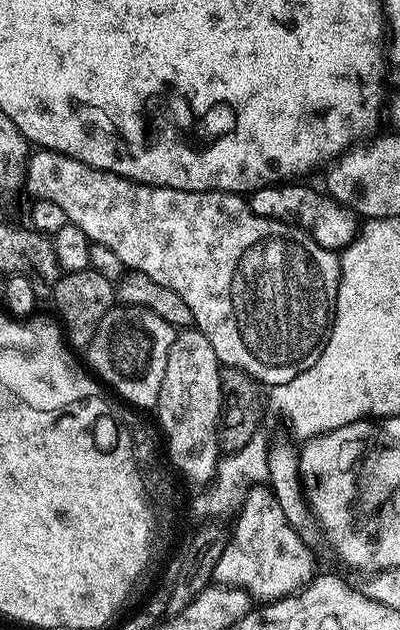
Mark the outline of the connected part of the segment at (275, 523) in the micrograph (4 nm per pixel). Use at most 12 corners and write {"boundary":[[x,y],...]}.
{"boundary":[[249,488],[212,573],[267,604],[312,581],[271,488]]}

